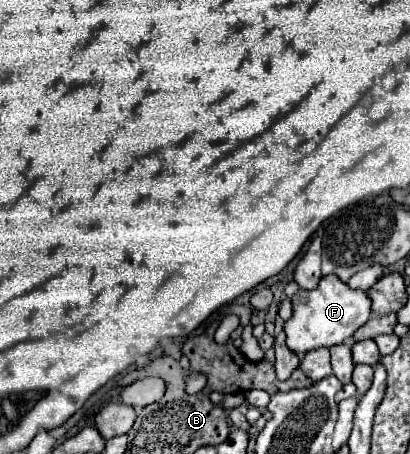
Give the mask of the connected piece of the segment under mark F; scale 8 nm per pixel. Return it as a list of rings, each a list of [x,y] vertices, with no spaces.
[[[324,276],[316,290],[298,290],[292,296],[294,316],[284,324],[286,346],[296,354],[306,354],[314,348],[330,348],[344,344],[372,316],[372,300],[364,290],[352,290],[338,276]]]

